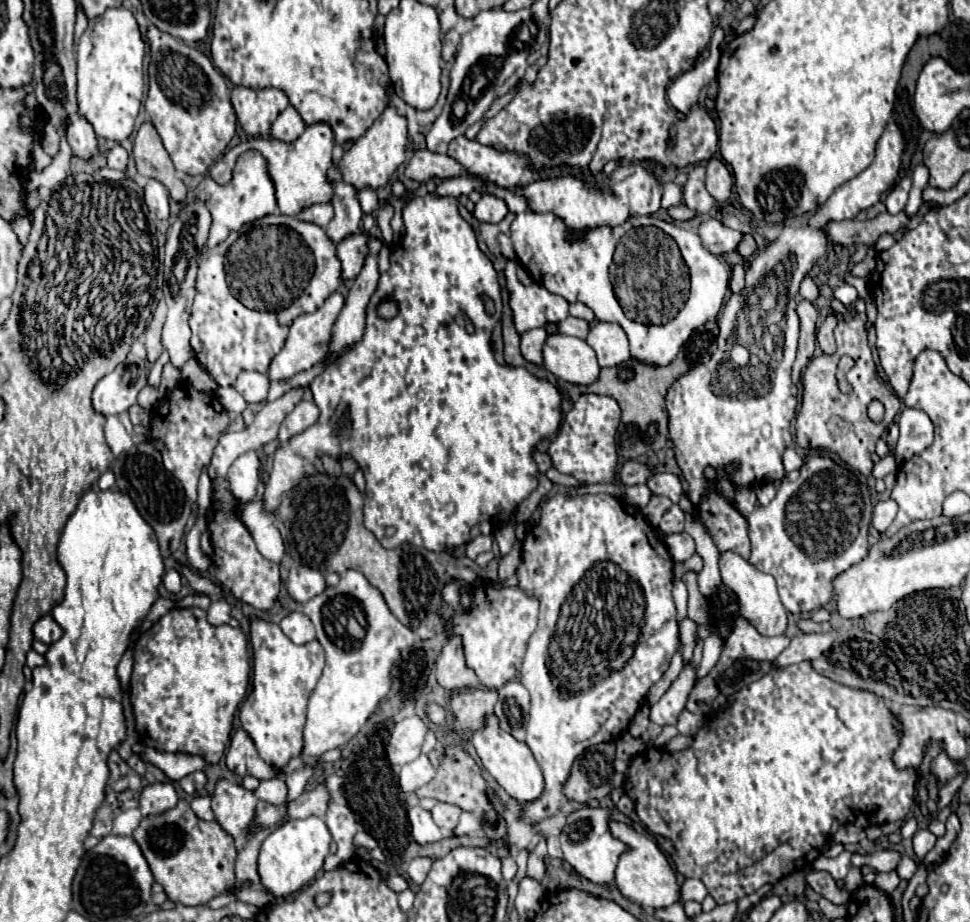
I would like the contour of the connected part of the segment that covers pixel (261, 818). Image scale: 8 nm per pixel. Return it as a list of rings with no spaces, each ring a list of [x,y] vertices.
[[[259,803],[257,813],[255,813],[255,823],[259,827],[273,827],[277,823],[283,823],[285,819],[285,807],[283,805],[269,805],[269,803]]]

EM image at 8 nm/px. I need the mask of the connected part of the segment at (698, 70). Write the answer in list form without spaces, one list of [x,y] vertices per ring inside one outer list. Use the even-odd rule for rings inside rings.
[[[715,26],[710,41],[709,57],[701,63],[697,63],[691,71],[683,73],[681,77],[677,77],[669,89],[667,89],[667,97],[669,103],[675,109],[679,109],[683,115],[687,115],[695,105],[697,105],[697,97],[699,97],[699,89],[703,85],[707,85],[711,79],[717,77],[717,67],[721,58],[720,43],[724,40],[725,34],[720,26]]]

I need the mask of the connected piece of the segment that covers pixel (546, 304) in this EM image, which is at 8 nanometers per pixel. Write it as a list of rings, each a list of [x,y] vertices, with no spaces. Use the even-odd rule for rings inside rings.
[[[507,261],[504,274],[509,291],[509,307],[513,311],[513,325],[519,335],[545,327],[547,323],[559,323],[569,315],[569,303],[563,297],[545,291],[545,287],[539,283],[529,287],[521,285],[515,275],[513,261]]]

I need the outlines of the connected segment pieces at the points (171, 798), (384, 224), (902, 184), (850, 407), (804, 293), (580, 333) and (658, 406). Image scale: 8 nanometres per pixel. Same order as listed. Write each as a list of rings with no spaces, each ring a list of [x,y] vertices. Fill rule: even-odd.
[[[155,783],[141,791],[139,809],[143,815],[161,815],[169,807],[177,805],[177,793],[171,783]]]
[[[387,203],[387,205],[383,205],[383,207],[377,211],[377,225],[379,225],[381,233],[383,233],[383,239],[385,239],[385,243],[391,243],[391,239],[393,239],[391,225],[389,225],[391,217],[393,217],[393,207],[391,207],[389,203]]]
[[[903,177],[899,179],[899,183],[891,189],[891,193],[885,199],[885,207],[889,213],[899,213],[905,209],[907,205],[907,197],[911,191],[911,177]]]
[[[857,315],[849,321],[843,321],[835,327],[835,339],[837,339],[837,353],[833,355],[821,355],[813,357],[803,373],[803,403],[797,413],[797,445],[811,447],[811,449],[827,449],[835,451],[847,465],[857,469],[863,475],[871,475],[873,463],[871,453],[875,451],[875,443],[881,439],[883,431],[889,427],[889,423],[899,413],[901,401],[897,395],[879,383],[877,369],[871,357],[871,349],[867,345],[867,315]],[[841,355],[849,355],[855,365],[851,371],[851,387],[853,391],[849,395],[839,393],[835,371]],[[871,401],[881,401],[885,407],[885,415],[879,423],[871,421],[867,415]]]
[[[807,275],[803,281],[801,281],[799,295],[801,295],[803,299],[807,299],[807,301],[815,301],[815,299],[817,299],[817,295],[819,295],[819,289],[817,289],[817,285],[813,283],[813,279],[811,279],[809,275]]]
[[[567,317],[565,321],[559,323],[559,333],[563,335],[573,335],[577,339],[587,339],[587,333],[589,333],[589,323],[583,321],[583,319],[577,319],[577,317]]]
[[[683,351],[677,355],[677,359],[669,365],[649,365],[641,363],[637,359],[629,359],[627,363],[621,363],[617,367],[601,369],[599,379],[589,385],[581,387],[581,391],[593,391],[599,395],[613,397],[621,407],[621,423],[623,423],[623,435],[617,435],[617,453],[623,459],[637,459],[645,455],[649,449],[661,451],[669,441],[669,417],[665,411],[665,395],[671,383],[687,373],[691,369],[689,361],[685,359]]]

